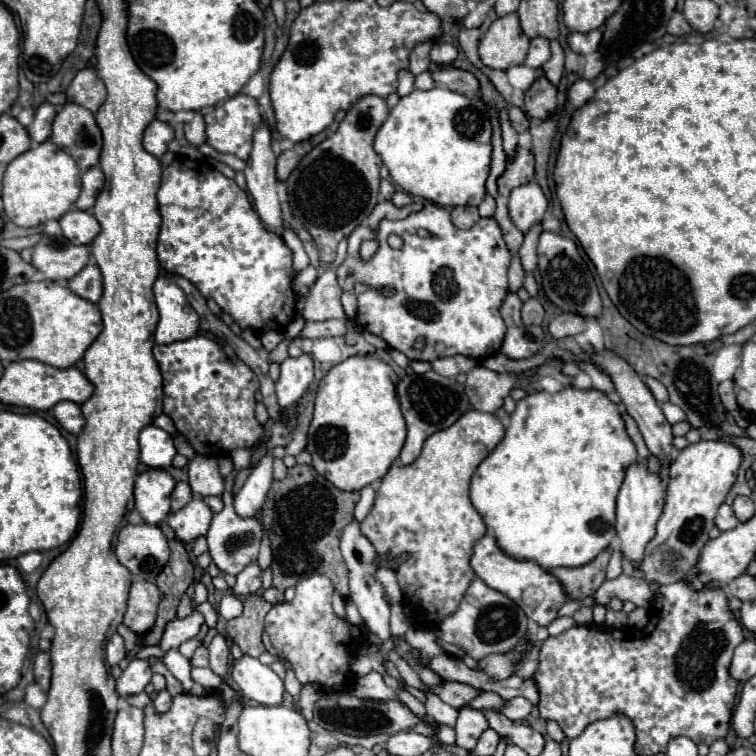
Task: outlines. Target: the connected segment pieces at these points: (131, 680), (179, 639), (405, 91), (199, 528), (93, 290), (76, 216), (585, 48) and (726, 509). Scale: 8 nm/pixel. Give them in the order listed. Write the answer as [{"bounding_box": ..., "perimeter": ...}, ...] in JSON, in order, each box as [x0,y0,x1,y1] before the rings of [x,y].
[{"bounding_box":[117,659,151,697],"perimeter":[[[133,659],[123,675],[117,679],[117,693],[121,697],[125,695],[135,695],[145,689],[145,685],[151,681],[151,667],[147,659]]]},{"bounding_box":[159,611,203,653],"perimeter":[[[193,611],[189,617],[185,619],[171,619],[163,631],[163,637],[159,641],[159,649],[163,653],[167,653],[169,649],[177,649],[181,643],[185,643],[187,639],[193,639],[199,635],[199,629],[201,629],[201,623],[203,623],[203,615]]]},{"bounding_box":[397,69,415,97],"perimeter":[[[409,69],[399,71],[399,87],[397,87],[399,97],[405,97],[405,95],[409,95],[409,93],[415,89],[413,81],[415,81],[415,77],[411,75],[411,71],[409,71]]]},{"bounding_box":[167,497,215,541],"perimeter":[[[193,497],[191,503],[187,503],[181,511],[171,513],[167,523],[173,527],[175,535],[181,541],[195,541],[197,537],[207,533],[213,515],[215,513],[201,497]]]},{"bounding_box":[69,255,103,303],"perimeter":[[[90,255],[89,262],[85,269],[81,269],[73,279],[69,279],[69,289],[73,291],[73,293],[77,293],[79,297],[83,297],[83,299],[87,299],[87,301],[91,301],[91,303],[97,303],[99,299],[101,299],[101,293],[103,293],[103,277],[101,277],[101,271],[99,271],[99,267],[96,265],[90,264]]]},{"bounding_box":[59,209,101,245],"perimeter":[[[79,209],[67,211],[59,219],[59,225],[63,229],[63,235],[75,245],[89,245],[101,231],[99,221],[89,211],[79,211]]]},{"bounding_box":[569,29,603,55],"perimeter":[[[599,29],[589,31],[589,33],[571,33],[569,35],[569,47],[575,49],[575,53],[589,55],[589,53],[599,49],[599,39],[601,37],[603,37],[603,33]]]},{"bounding_box":[715,505,739,531],"perimeter":[[[721,505],[721,507],[719,507],[719,513],[717,513],[717,517],[715,517],[715,525],[717,525],[721,531],[729,531],[729,529],[733,529],[737,523],[739,523],[739,521],[737,521],[733,509],[731,509],[729,505]]]}]

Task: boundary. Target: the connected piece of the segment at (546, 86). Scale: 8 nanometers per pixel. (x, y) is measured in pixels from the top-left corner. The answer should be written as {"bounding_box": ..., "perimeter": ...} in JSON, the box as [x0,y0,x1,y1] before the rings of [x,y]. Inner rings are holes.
{"bounding_box":[525,79,557,119],"perimeter":[[[537,79],[525,91],[525,111],[533,119],[547,119],[557,107],[557,87],[547,79]]]}

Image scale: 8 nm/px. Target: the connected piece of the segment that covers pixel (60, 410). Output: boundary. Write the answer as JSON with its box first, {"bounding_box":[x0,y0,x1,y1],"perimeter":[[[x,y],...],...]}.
{"bounding_box":[53,401,85,435],"perimeter":[[[59,401],[53,407],[53,415],[55,415],[57,423],[73,435],[79,435],[79,431],[85,425],[85,419],[83,419],[83,413],[81,413],[79,405],[73,403],[73,401]]]}

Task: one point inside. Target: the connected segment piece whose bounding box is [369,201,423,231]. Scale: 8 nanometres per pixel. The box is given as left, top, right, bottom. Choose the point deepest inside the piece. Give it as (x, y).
(385, 210)

